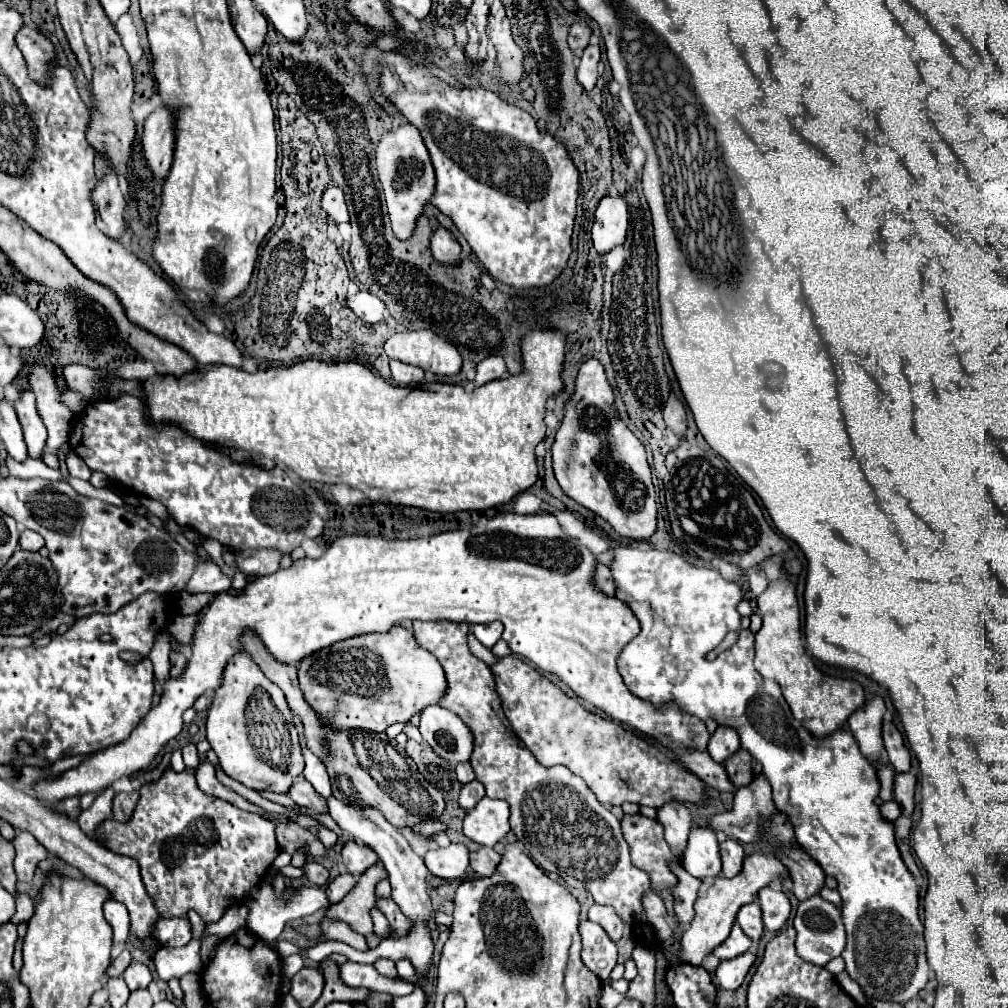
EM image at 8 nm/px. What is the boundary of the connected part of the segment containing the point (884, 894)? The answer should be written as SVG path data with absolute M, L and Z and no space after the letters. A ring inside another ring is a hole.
M618 546L614 548L614 562L610 566L612 574L614 574L614 580L616 580L616 596L620 600L624 600L632 612L636 614L636 618L640 620L640 634L628 642L628 646L622 650L620 658L618 658L618 670L626 682L626 686L630 688L632 694L644 698L644 700L650 700L652 704L656 706L662 706L664 702L678 702L686 712L698 716L700 720L706 720L706 718L714 718L718 724L726 724L726 726L732 726L736 728L738 736L740 736L740 746L744 750L748 750L752 754L754 760L758 760L762 764L762 772L766 774L766 778L770 780L772 784L772 796L774 796L774 804L784 810L794 828L796 828L796 840L798 844L806 850L806 854L810 854L820 866L822 870L828 874L828 876L834 876L836 882L838 882L838 892L842 896L842 922L846 926L846 936L848 936L848 942L846 942L846 948L842 952L842 958L846 956L846 972L852 976L852 980L856 980L864 992L864 996L868 998L890 998L898 1004L918 996L918 992L926 986L928 978L930 978L930 966L926 962L926 946L924 946L924 926L922 926L922 920L918 916L918 906L920 906L920 898L918 898L918 884L914 880L914 876L910 874L910 870L906 868L900 852L898 852L898 846L896 846L896 840L894 840L894 822L886 820L880 812L880 806L876 804L876 798L878 798L878 792L880 792L880 780L876 776L876 770L872 766L872 762L860 754L860 746L858 746L858 740L854 738L854 734L850 734L848 728L842 728L842 730L836 730L836 734L830 734L830 738L814 738L814 734L810 734L802 722L798 722L792 714L790 714L790 706L786 704L784 696L782 696L782 690L780 686L774 682L774 680L766 680L758 674L758 670L754 668L754 634L752 630L746 630L742 628L742 622L740 622L740 614L736 610L736 604L740 602L742 598L742 592L738 588L738 584L734 582L726 582L720 572L716 570L710 570L710 568L700 568L700 566L694 566L686 560L684 554L678 554L678 552L672 552L672 550L642 550L638 546ZM728 632L736 632L738 634L738 640L726 648L726 650L718 650L716 658L714 660L706 660L706 652L712 652L716 648L720 648L722 640L726 638Z

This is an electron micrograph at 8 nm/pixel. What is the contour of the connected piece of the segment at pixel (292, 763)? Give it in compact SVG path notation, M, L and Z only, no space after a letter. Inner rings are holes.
M244 650L234 654L226 664L222 684L214 692L214 700L208 710L206 730L208 742L218 756L222 770L248 788L264 788L284 794L292 786L294 778L304 770L298 732L284 694L274 686L274 682L268 682L262 668L256 666Z

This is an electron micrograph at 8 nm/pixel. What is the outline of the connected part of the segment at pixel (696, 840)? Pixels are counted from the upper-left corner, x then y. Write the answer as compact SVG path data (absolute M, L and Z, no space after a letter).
M692 826L682 866L696 878L718 876L722 870L718 840L708 826Z

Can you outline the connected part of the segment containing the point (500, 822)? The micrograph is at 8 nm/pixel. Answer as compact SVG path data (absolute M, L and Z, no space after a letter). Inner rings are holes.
M484 796L464 818L464 834L480 844L480 846L494 846L510 832L508 824L508 802L506 800L492 800Z

